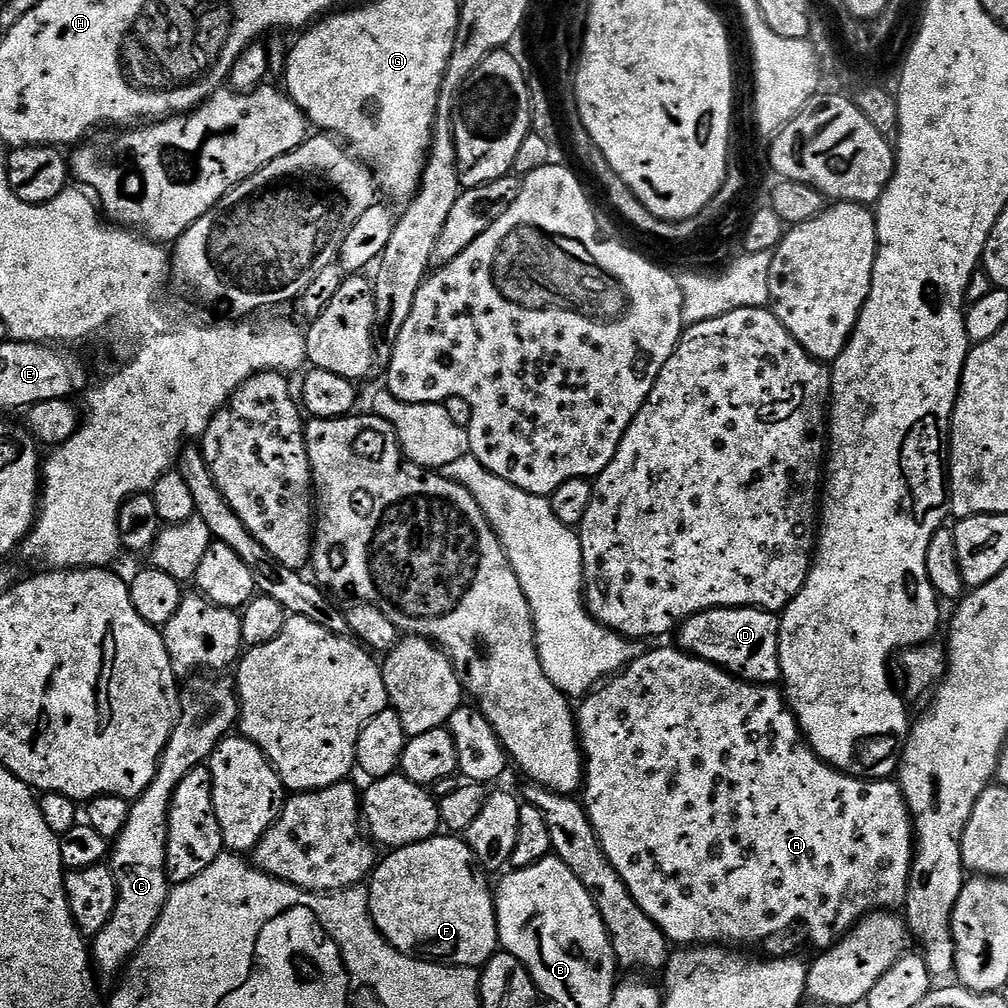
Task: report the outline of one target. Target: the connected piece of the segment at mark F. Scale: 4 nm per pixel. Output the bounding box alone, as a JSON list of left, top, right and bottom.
[368,834,498,969]

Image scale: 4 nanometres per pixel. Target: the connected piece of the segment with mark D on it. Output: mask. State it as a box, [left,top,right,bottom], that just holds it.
[678,608,780,685]

